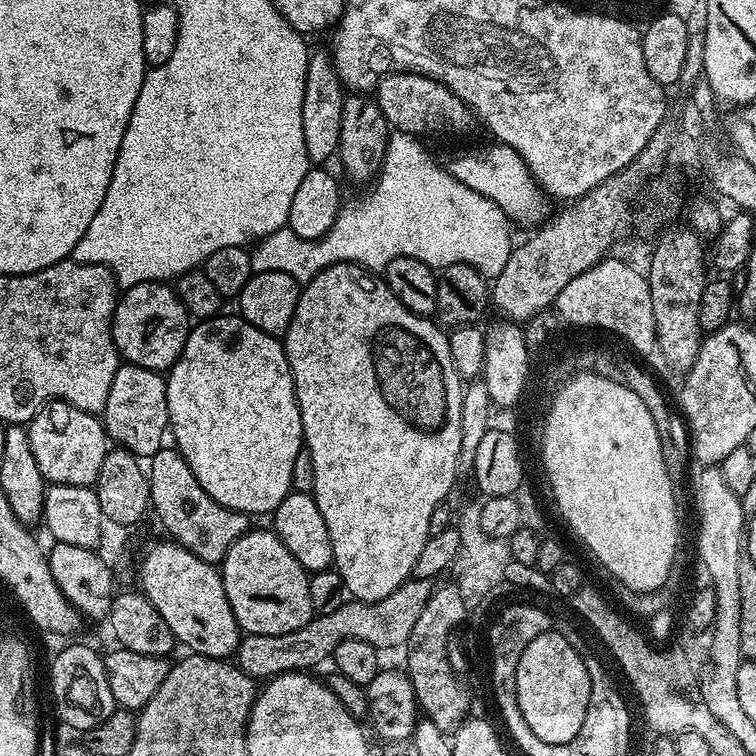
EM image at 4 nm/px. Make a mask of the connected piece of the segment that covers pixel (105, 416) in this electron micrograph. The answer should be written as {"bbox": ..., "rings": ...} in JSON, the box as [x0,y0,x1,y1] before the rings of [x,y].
{"bbox":[102,363,170,458],"rings":[[[121,363],[114,374],[114,382],[110,382],[110,398],[106,398],[102,413],[102,423],[109,441],[137,458],[150,458],[158,449],[165,447],[166,433],[170,428],[166,406],[167,385],[167,379],[159,372],[137,364]]]}

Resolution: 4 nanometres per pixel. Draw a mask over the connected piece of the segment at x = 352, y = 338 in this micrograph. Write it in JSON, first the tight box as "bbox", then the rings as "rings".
{"bbox":[282,264,465,604],"rings":[[[335,264],[329,268],[323,268],[310,283],[303,285],[300,289],[300,301],[294,310],[294,318],[290,322],[290,326],[286,329],[282,337],[284,353],[288,359],[288,365],[292,371],[292,381],[296,387],[296,401],[300,407],[302,414],[302,430],[304,431],[304,448],[310,454],[310,458],[314,462],[314,486],[312,487],[312,497],[316,499],[318,510],[322,510],[322,518],[326,521],[326,530],[330,530],[330,542],[332,543],[332,562],[336,572],[342,578],[344,583],[344,591],[353,600],[361,600],[363,604],[370,602],[378,602],[382,598],[386,598],[386,594],[394,594],[394,590],[398,590],[398,586],[402,586],[416,571],[416,563],[418,562],[418,554],[422,554],[422,546],[426,546],[428,541],[428,531],[430,530],[430,518],[434,515],[434,510],[438,510],[440,504],[445,503],[449,499],[448,495],[452,492],[452,487],[458,479],[458,458],[462,450],[462,398],[464,397],[465,385],[460,379],[458,370],[454,370],[454,358],[450,358],[450,346],[448,345],[448,337],[445,329],[439,323],[433,322],[426,316],[414,314],[406,306],[402,306],[402,302],[396,297],[388,285],[384,283],[379,275],[373,274],[369,269],[360,267],[359,264]]]}

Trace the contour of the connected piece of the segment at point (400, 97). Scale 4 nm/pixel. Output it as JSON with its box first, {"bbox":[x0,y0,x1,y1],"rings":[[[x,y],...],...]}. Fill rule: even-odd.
{"bbox":[374,72,474,138],"rings":[[[392,72],[388,76],[383,76],[375,86],[374,99],[389,125],[395,131],[409,132],[417,138],[425,138],[424,136],[460,136],[463,132],[470,131],[472,124],[474,125],[472,109],[466,102],[462,102],[462,98],[458,98],[458,94],[454,94],[442,82],[417,72]]]}

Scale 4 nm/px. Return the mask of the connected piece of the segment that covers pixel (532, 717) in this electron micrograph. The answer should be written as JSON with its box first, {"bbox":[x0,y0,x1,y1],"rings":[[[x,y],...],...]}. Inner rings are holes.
{"bbox":[516,630,592,744],"rings":[[[558,630],[539,634],[522,654],[516,680],[518,706],[531,730],[543,742],[565,744],[582,730],[586,710],[592,707],[592,679],[588,670],[579,650]]]}

